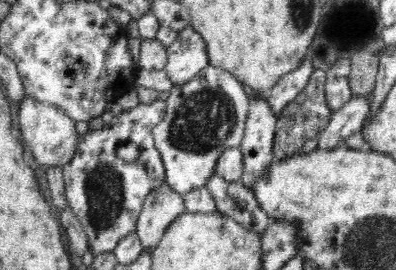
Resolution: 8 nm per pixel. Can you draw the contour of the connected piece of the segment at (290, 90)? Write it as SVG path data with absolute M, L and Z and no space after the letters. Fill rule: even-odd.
M304 57L295 70L284 74L279 82L272 87L268 101L276 117L286 107L286 104L294 101L297 95L304 91L311 73L314 71L312 64L310 59Z

